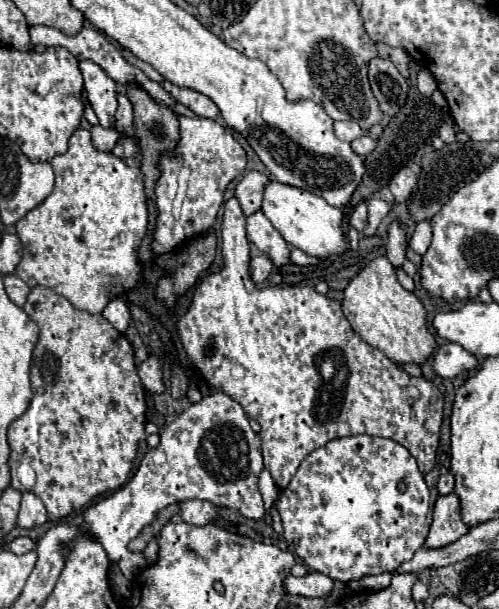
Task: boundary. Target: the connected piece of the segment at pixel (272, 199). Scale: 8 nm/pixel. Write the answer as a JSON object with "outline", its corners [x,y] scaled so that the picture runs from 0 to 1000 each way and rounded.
{"outline":[[[541,297],[537,310],[529,314],[525,350],[541,360],[541,366],[561,379],[561,386],[589,406],[601,406],[629,422],[661,422],[681,419],[697,409],[697,392],[685,376],[689,346],[677,340],[657,337],[645,323],[605,314],[597,307],[565,304],[557,297]]]}

